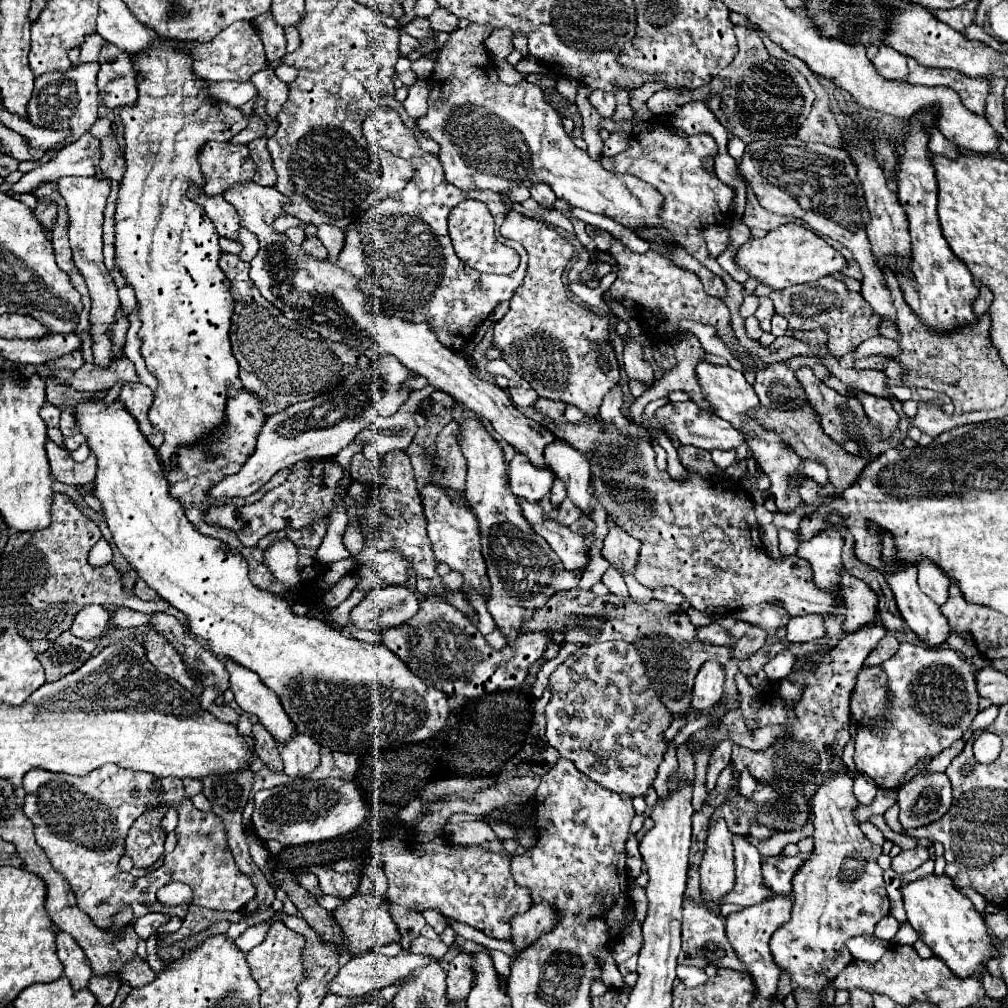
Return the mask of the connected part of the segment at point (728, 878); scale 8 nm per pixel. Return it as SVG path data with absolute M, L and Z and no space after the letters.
M723 819L717 823L709 823L707 833L707 847L699 865L701 875L701 889L705 891L703 899L715 901L721 905L725 893L729 893L735 885L735 865L733 865L733 833L729 831Z

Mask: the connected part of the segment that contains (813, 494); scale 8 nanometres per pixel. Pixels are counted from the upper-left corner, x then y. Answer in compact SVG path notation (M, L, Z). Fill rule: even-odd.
M813 479L803 481L801 495L803 495L803 501L805 501L805 503L813 503L813 501L819 497L819 483L813 481Z

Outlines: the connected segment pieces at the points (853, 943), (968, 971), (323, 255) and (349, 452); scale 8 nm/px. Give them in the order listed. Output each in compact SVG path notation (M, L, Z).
M865 935L865 937L853 937L847 943L847 949L851 951L851 955L855 959L867 961L867 963L875 963L883 957L883 953L891 947L889 941L877 937L877 935Z
M929 873L925 877L909 881L901 887L901 893L905 901L907 921L919 933L919 939L927 947L931 947L933 955L943 959L955 975L969 977L977 973L991 955L997 955L983 917L975 911L973 903L953 887L953 881L945 873Z
M317 237L305 239L301 247L307 251L307 255L311 255L311 257L315 257L315 259L327 259L327 257L329 257L327 251L325 251L325 247L321 245L321 241L319 241Z
M353 441L353 443L349 443L349 445L337 455L339 463L343 465L343 469L345 469L347 473L349 473L349 459L351 459L357 451L361 451L361 449L363 449L363 443L355 443L355 441Z

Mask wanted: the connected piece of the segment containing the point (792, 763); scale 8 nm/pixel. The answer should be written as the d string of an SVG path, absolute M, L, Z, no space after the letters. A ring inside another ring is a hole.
M877 611L877 619L873 623L869 623L867 627L855 633L845 635L833 651L823 655L823 661L815 669L815 675L807 681L803 699L799 703L795 703L793 707L785 707L783 701L775 697L775 693L769 693L763 709L757 713L759 727L781 723L789 729L791 739L777 741L767 751L759 751L759 753L745 747L733 747L731 761L735 765L735 775L739 775L747 765L751 775L757 781L769 783L779 791L803 793L811 801L815 795L815 789L829 775L829 771L843 767L841 753L845 743L849 741L849 721L851 721L849 701L853 693L853 683L857 681L857 673L863 669L867 655L879 645L879 641L885 635L887 635L887 629L883 627L881 613ZM827 745L833 745L835 761L831 761Z

